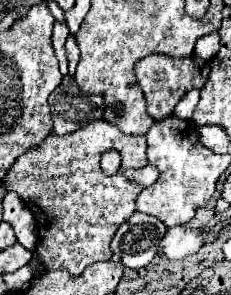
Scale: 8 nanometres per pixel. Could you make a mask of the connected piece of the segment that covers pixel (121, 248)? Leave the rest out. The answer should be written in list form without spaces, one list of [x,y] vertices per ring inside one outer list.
[[[136,212],[118,228],[112,238],[112,252],[121,257],[125,267],[140,270],[156,256],[164,234],[166,226],[158,218]]]

